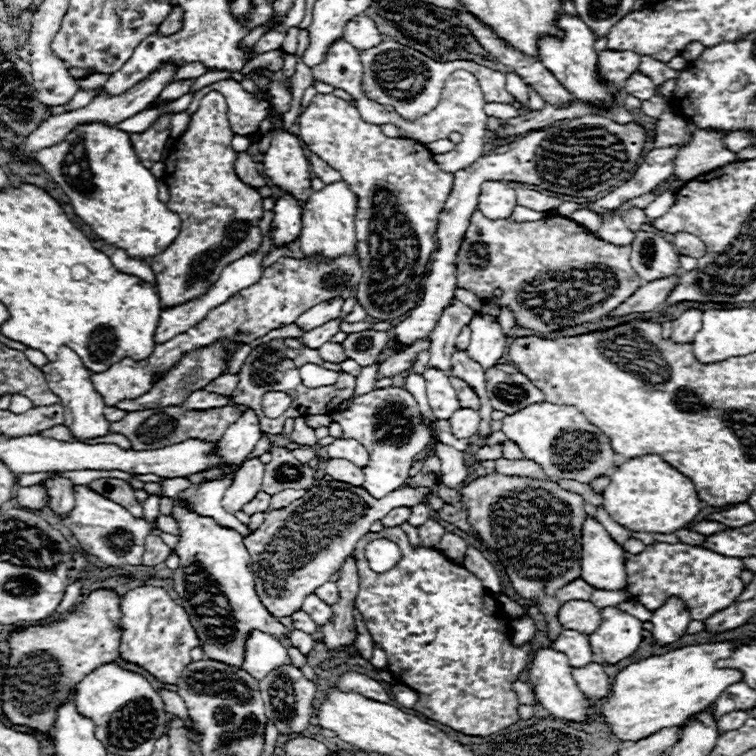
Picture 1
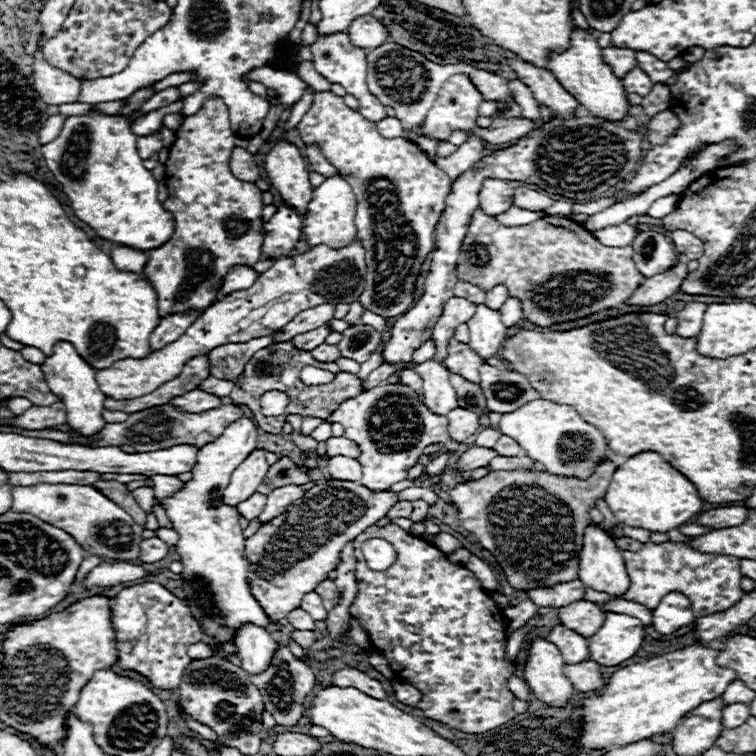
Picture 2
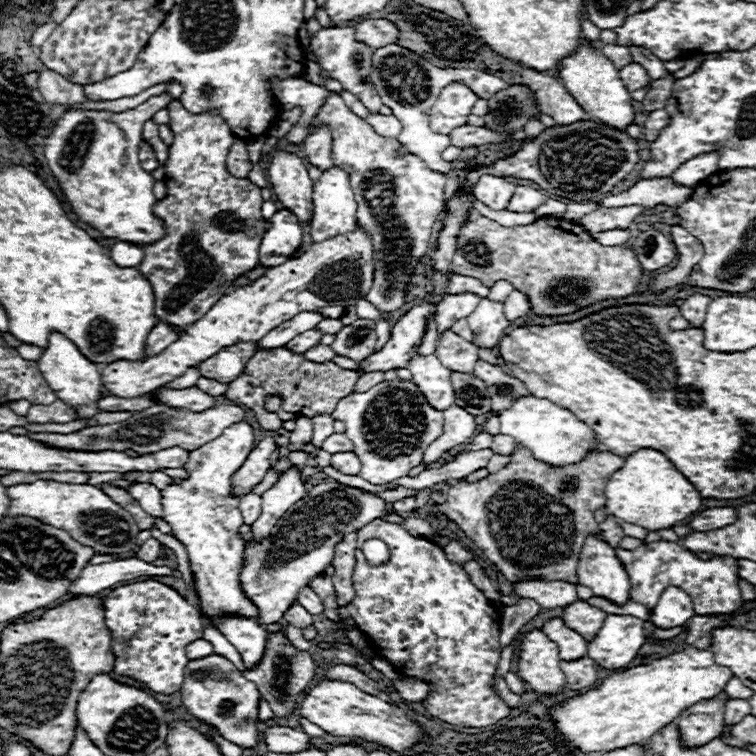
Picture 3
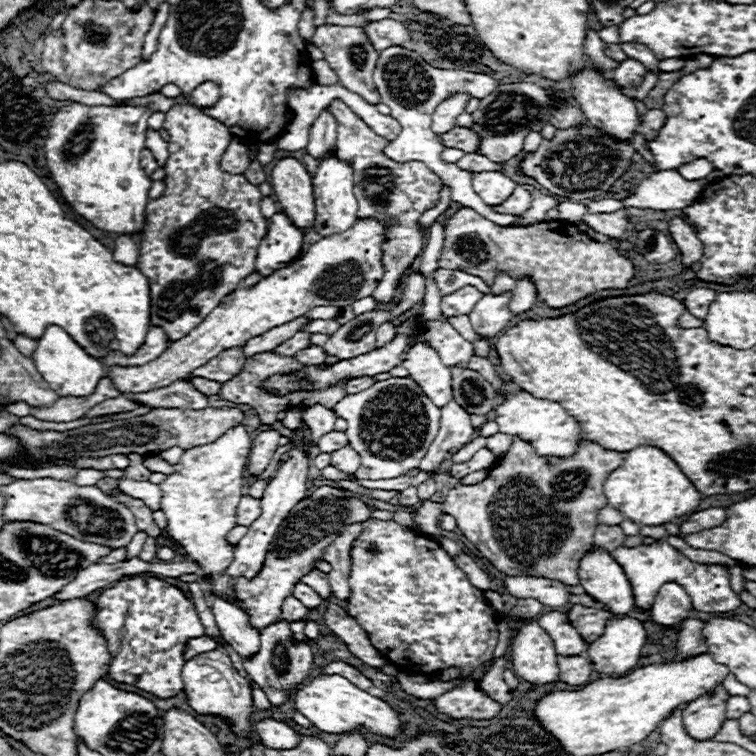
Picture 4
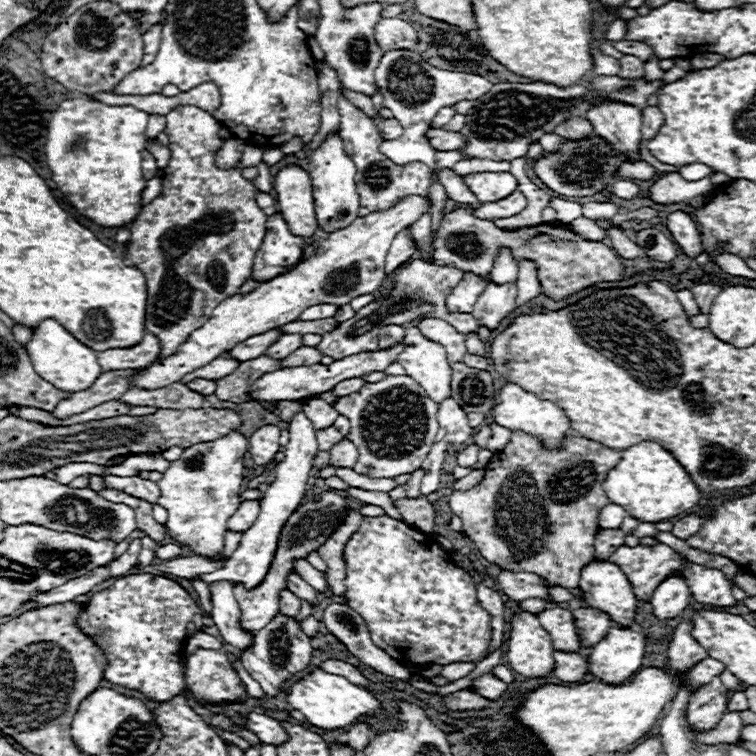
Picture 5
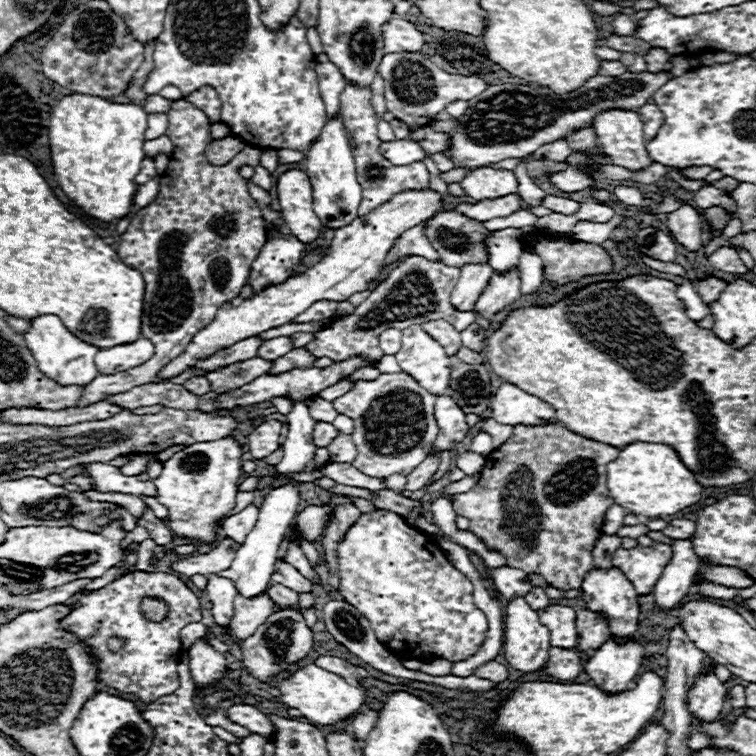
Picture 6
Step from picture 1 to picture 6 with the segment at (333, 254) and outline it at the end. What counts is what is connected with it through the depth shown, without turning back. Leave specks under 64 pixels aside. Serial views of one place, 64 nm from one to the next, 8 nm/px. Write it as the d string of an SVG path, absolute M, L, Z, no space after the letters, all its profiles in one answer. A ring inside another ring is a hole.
M342 120L326 122L320 138L306 152L306 174L314 188L314 212L318 214L324 228L342 228L358 218L360 206L360 184L356 180L356 164L350 142L344 132Z

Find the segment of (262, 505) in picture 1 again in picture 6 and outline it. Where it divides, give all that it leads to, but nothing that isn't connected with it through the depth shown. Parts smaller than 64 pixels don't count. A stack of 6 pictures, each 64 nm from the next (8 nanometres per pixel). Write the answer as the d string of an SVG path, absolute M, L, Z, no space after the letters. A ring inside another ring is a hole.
M250 504L238 514L226 518L226 522L222 524L222 536L230 536L236 542L242 542L242 538L246 538L246 534L250 532L250 528L254 528L256 520L258 520L258 506Z

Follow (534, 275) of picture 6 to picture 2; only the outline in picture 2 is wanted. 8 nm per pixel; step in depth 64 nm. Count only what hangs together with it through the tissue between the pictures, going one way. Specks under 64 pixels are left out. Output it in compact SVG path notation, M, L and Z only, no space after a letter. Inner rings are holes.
M508 298L502 308L500 308L500 316L502 316L502 322L510 328L510 326L516 326L516 322L522 318L522 308L518 304L516 298Z

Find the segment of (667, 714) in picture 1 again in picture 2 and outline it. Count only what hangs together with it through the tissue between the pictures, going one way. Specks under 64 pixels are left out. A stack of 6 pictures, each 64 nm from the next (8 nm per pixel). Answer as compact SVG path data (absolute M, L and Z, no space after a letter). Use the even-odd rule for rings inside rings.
M686 646L682 650L650 658L642 664L620 668L612 674L598 696L582 702L582 744L586 748L612 748L634 744L654 734L672 732L690 710L722 696L726 686L738 678L734 670L716 666L716 658L716 648Z

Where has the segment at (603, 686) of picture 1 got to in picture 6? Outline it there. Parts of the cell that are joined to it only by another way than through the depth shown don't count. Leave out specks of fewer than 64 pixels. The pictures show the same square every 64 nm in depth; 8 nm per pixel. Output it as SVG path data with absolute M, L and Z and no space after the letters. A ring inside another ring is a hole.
M550 648L550 658L544 668L548 676L556 676L558 680L574 680L582 674L584 664L576 650L564 650L564 648Z

